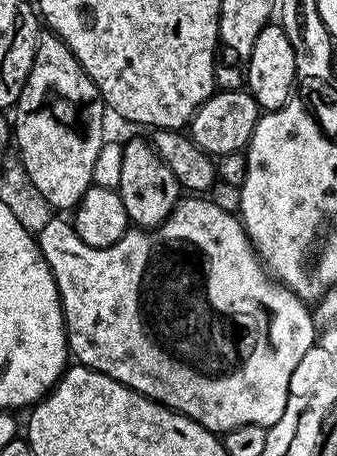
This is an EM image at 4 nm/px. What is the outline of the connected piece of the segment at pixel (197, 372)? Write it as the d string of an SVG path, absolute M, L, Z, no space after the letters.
M183 197L175 204L175 208L171 211L171 216L159 224L158 227L150 229L129 229L121 237L121 241L117 241L108 247L94 247L93 245L85 245L85 241L81 241L81 237L77 237L74 226L70 222L67 223L66 218L55 217L59 219L51 219L44 225L40 231L37 231L37 242L41 253L45 257L45 261L49 265L49 269L53 273L53 277L57 281L57 289L59 290L59 300L63 306L63 324L67 330L67 346L70 354L75 355L80 364L84 367L92 367L95 371L105 373L109 377L113 377L117 381L121 381L127 387L131 387L134 391L139 391L142 395L148 395L150 399L154 399L156 403L163 404L164 407L170 407L173 411L179 411L182 415L188 415L194 423L199 423L207 431L214 431L216 433L226 433L232 431L237 425L261 425L269 428L277 421L281 421L281 413L285 413L285 405L289 397L289 381L293 377L293 369L297 369L297 361L301 361L301 357L305 357L305 353L309 353L309 349L315 343L317 338L317 326L311 320L311 311L304 300L295 296L289 288L283 286L282 283L276 281L269 274L266 267L263 265L263 260L255 253L255 246L251 244L250 237L247 236L247 230L244 229L238 214L226 211L223 207L218 207L215 203L210 203L207 197Z

